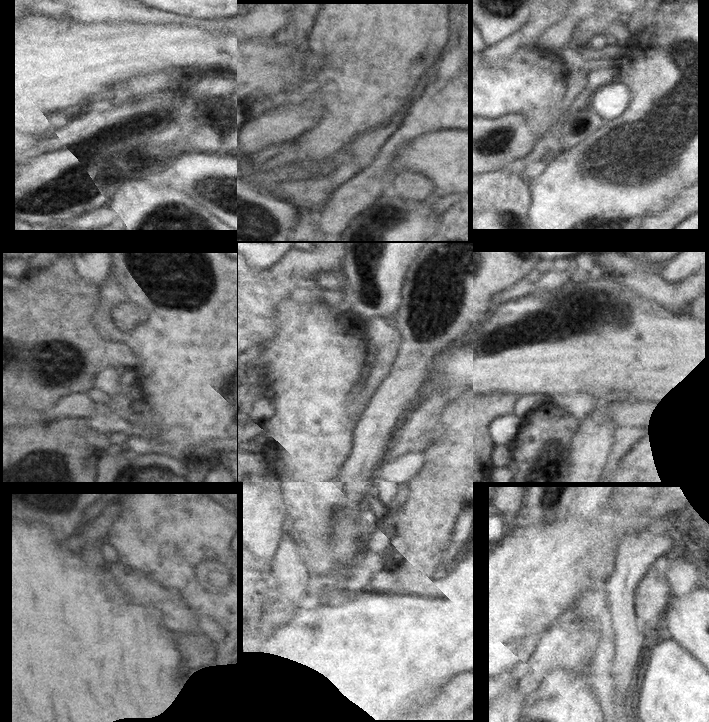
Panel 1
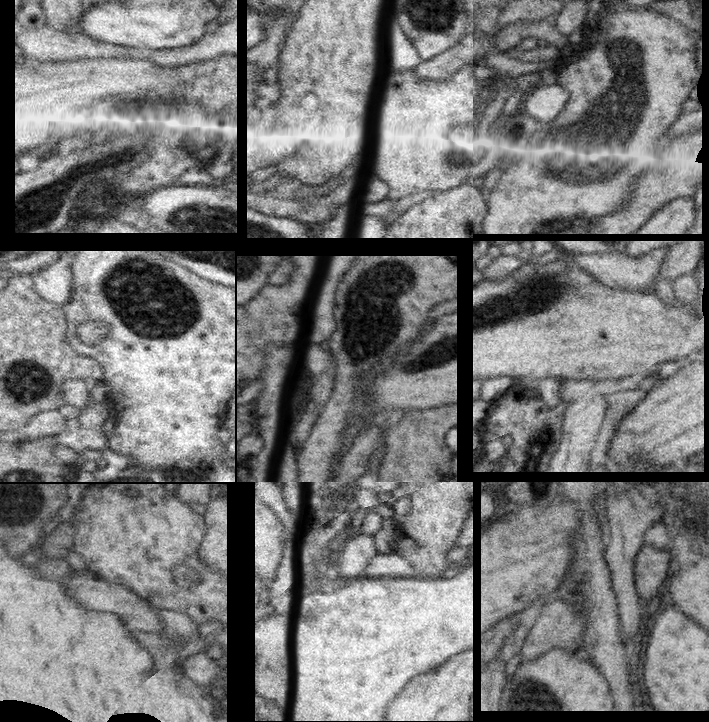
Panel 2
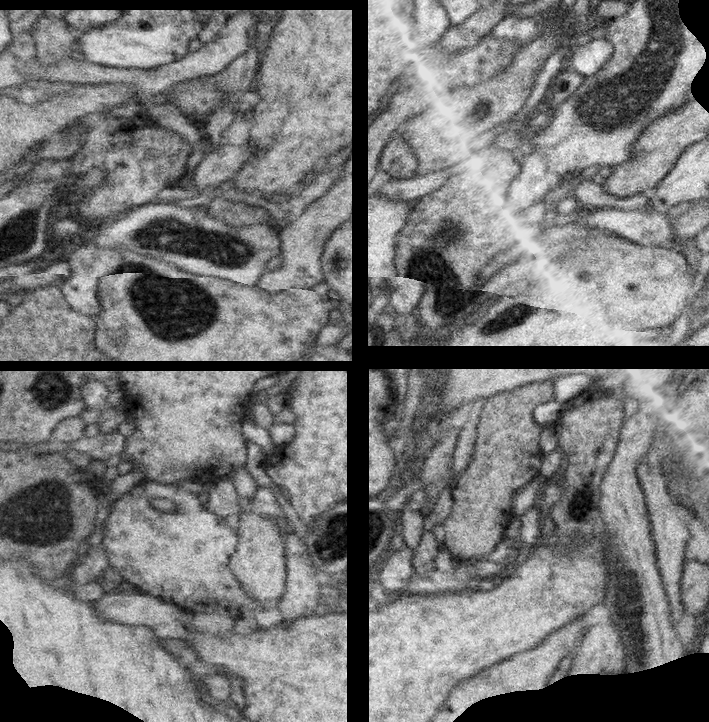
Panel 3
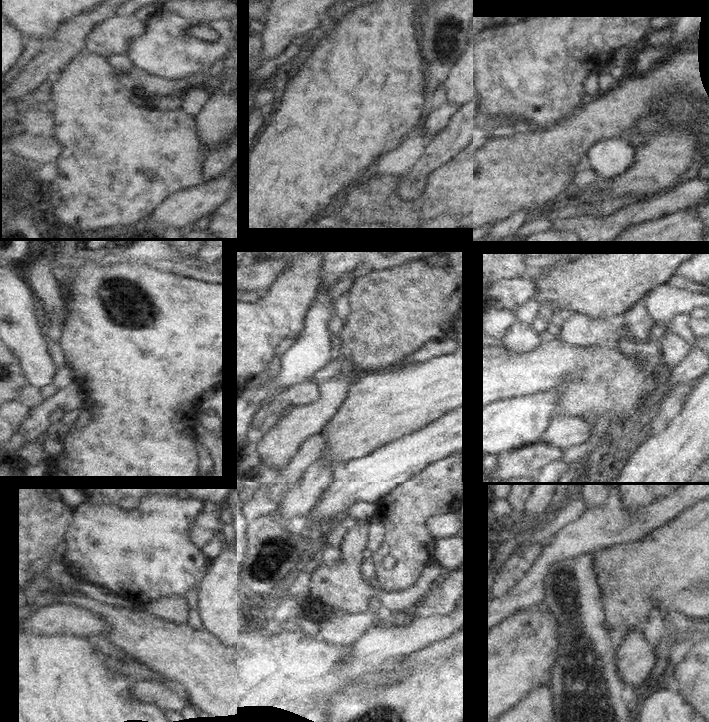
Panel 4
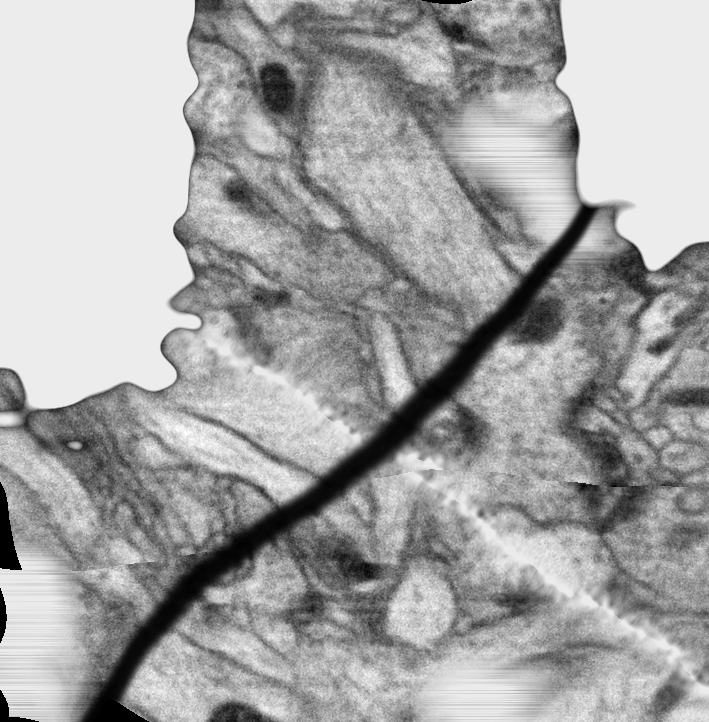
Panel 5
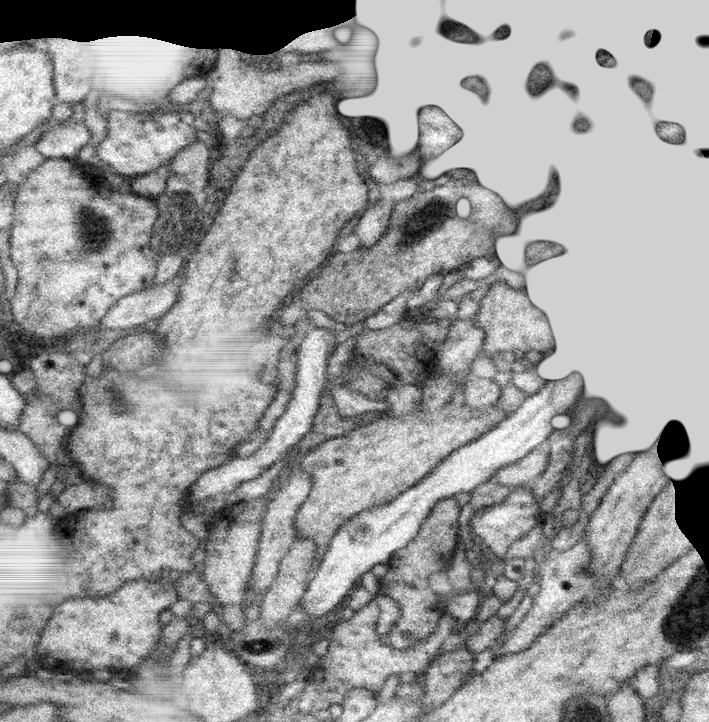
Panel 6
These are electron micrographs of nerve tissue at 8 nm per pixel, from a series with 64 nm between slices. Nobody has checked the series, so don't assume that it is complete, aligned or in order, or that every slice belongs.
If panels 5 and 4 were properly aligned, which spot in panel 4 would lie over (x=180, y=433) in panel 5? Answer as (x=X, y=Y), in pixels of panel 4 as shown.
(x=529, y=412)

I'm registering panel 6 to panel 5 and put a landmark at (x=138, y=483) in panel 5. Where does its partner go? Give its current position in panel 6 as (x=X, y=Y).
(x=554, y=492)

